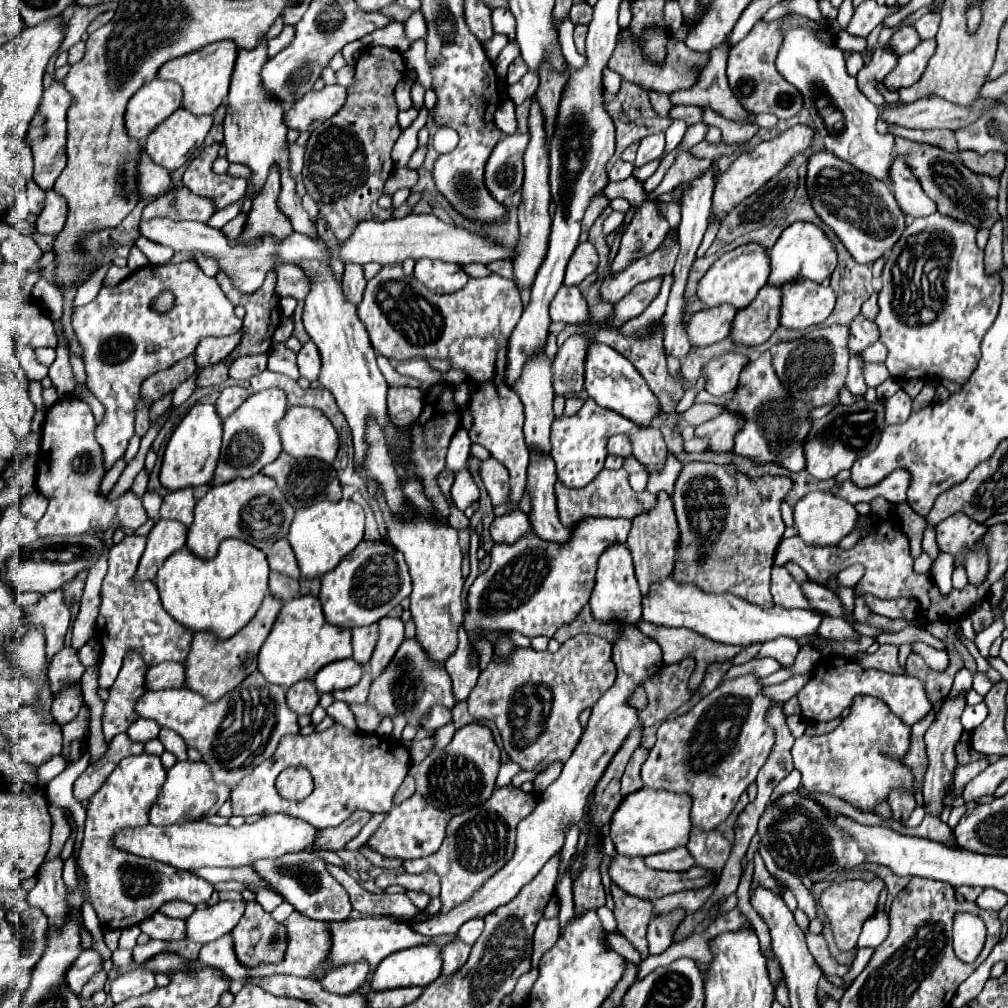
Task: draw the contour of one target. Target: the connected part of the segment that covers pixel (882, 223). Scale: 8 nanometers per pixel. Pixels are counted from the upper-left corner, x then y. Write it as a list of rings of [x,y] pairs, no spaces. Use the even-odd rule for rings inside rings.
[[[830,151],[814,153],[808,161],[808,195],[818,217],[834,229],[858,263],[874,263],[900,239],[904,213],[900,211],[886,181],[872,179]]]

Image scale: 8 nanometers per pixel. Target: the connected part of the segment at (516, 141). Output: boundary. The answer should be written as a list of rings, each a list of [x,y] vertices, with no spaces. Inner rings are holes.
[[[528,133],[504,135],[486,161],[484,185],[498,203],[504,203],[522,187],[524,147],[528,147]]]

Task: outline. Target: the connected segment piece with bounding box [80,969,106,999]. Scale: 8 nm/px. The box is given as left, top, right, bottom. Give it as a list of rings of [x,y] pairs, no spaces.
[[[100,969],[98,973],[94,973],[94,975],[88,979],[88,983],[84,985],[84,989],[82,989],[80,997],[82,997],[82,999],[90,999],[94,991],[98,991],[98,989],[102,989],[102,987],[104,987],[104,983],[106,983],[106,971],[104,971],[104,969]]]

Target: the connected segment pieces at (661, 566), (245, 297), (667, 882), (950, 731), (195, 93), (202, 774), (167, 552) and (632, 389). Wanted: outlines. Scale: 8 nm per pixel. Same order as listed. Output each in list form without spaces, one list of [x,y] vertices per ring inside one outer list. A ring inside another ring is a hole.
[[[658,493],[656,509],[652,509],[650,513],[638,515],[626,541],[634,559],[636,579],[642,591],[648,591],[650,583],[654,583],[656,579],[666,579],[674,571],[676,543],[678,543],[676,539],[678,539],[678,523],[676,523],[676,515],[672,509],[672,499],[666,493]]]
[[[220,271],[218,275],[216,275],[216,279],[218,279],[218,283],[220,283],[220,287],[222,287],[222,291],[228,295],[228,299],[234,303],[234,305],[242,305],[244,309],[246,309],[246,317],[244,317],[244,329],[242,329],[242,339],[240,339],[240,343],[238,343],[238,353],[240,355],[254,355],[254,353],[268,353],[268,349],[270,349],[270,339],[272,339],[272,333],[276,331],[276,327],[278,327],[278,323],[280,323],[280,309],[278,309],[278,299],[276,299],[276,295],[272,295],[272,287],[274,287],[274,279],[276,279],[276,275],[272,275],[270,271],[268,271],[268,275],[266,275],[266,279],[264,279],[264,285],[260,287],[260,289],[256,289],[254,293],[240,293],[238,289],[234,289],[232,287],[232,279],[224,273],[224,271]]]
[[[618,853],[612,855],[612,861],[608,865],[608,875],[610,875],[614,885],[618,885],[628,895],[636,895],[640,899],[660,899],[660,897],[670,895],[670,893],[678,893],[678,891],[686,891],[686,889],[702,889],[706,885],[712,885],[710,873],[704,871],[702,867],[692,867],[690,871],[684,871],[684,873],[656,871],[656,869],[646,867],[642,857],[624,857]]]
[[[964,695],[960,699],[944,699],[944,705],[942,705],[936,721],[932,723],[932,727],[924,735],[926,751],[928,751],[928,759],[930,759],[930,765],[928,765],[928,771],[926,771],[926,781],[924,781],[924,799],[928,801],[926,813],[930,813],[934,817],[940,817],[940,811],[942,811],[940,797],[944,797],[948,779],[952,779],[952,773],[956,771],[956,765],[958,765],[956,755],[954,755],[954,745],[960,741],[960,735],[964,731],[962,725],[960,725],[960,715],[962,715],[964,707],[966,707]]]
[[[218,41],[212,45],[206,45],[198,51],[192,51],[188,55],[182,55],[180,59],[172,59],[168,61],[162,69],[160,69],[160,79],[170,79],[182,85],[184,89],[184,109],[202,115],[202,113],[214,113],[220,103],[224,101],[224,97],[228,95],[228,87],[230,87],[230,77],[234,71],[234,63],[236,63],[236,55],[238,55],[238,47],[234,41]]]
[[[178,761],[166,777],[166,783],[148,811],[150,823],[168,825],[168,823],[188,823],[198,821],[206,815],[216,815],[216,811],[230,797],[230,787],[226,783],[216,783],[212,771],[204,761]]]
[[[160,519],[154,523],[152,531],[148,533],[148,543],[146,551],[140,559],[136,579],[154,579],[158,567],[178,549],[186,545],[186,525],[180,521],[170,521],[170,519]]]
[[[590,343],[586,359],[586,393],[602,407],[620,413],[622,417],[634,421],[638,427],[648,427],[660,413],[660,403],[650,391],[642,375],[624,359],[618,351],[602,343]]]

